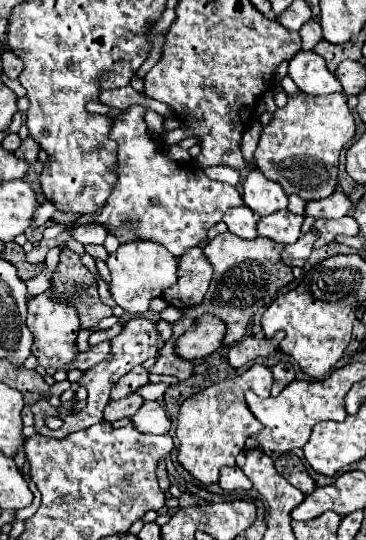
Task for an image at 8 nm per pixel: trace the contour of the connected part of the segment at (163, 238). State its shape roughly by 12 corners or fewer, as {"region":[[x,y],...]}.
{"region":[[144,106],[114,118],[118,182],[96,222],[182,256],[234,186],[170,160]]}

